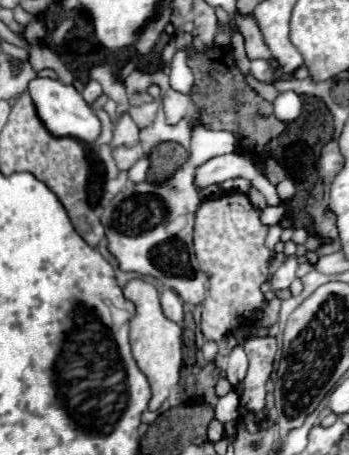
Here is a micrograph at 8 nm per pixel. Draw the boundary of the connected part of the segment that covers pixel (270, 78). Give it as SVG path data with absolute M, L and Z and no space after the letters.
M262 59L250 63L250 75L260 83L274 83L276 81L274 67L268 61L262 61Z

